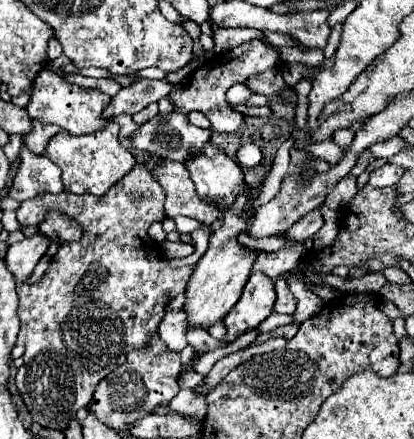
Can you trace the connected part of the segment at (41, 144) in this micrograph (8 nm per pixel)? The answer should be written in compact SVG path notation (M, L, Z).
M33 122L35 128L25 136L25 144L31 152L35 154L45 154L45 146L47 142L61 130L59 126L49 126L49 124L41 124L41 122Z

